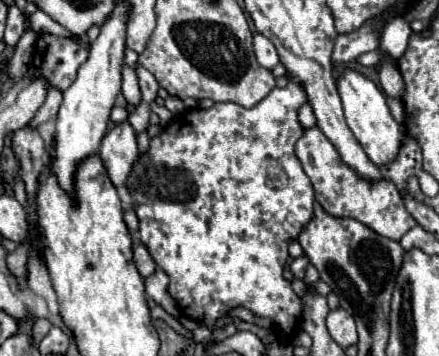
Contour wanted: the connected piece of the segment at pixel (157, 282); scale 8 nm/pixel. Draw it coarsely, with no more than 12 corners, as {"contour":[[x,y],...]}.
{"contour":[[163,270],[145,280],[145,292],[169,316],[179,318],[175,300],[167,292]]}

